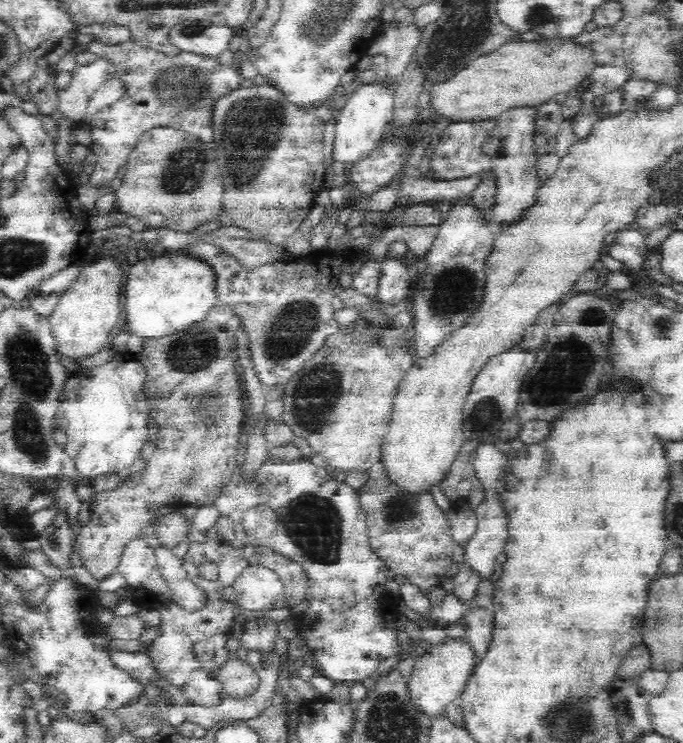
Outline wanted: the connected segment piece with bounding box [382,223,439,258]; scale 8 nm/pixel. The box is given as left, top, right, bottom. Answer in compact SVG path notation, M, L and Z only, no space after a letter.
M404 224L390 225L390 230L382 234L384 242L403 241L412 254L424 258L437 237L439 226L406 226Z

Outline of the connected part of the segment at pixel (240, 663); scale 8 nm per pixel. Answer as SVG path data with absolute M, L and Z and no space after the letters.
M231 655L218 670L216 679L222 683L226 697L236 700L252 696L258 690L258 674L252 666L234 655Z

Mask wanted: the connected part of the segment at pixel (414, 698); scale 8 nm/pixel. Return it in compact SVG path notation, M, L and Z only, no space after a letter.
M448 640L443 644L432 646L431 650L426 654L422 654L420 658L416 657L412 676L410 676L410 680L406 684L411 706L419 714L430 718L445 714L447 705L458 701L468 678L474 674L477 661L474 651L463 640Z

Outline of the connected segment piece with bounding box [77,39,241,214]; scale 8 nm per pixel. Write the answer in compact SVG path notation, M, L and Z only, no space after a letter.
M134 39L115 45L95 40L84 48L97 58L110 61L114 65L115 76L125 86L123 95L102 108L87 125L92 134L91 147L96 155L96 165L93 166L93 174L77 188L77 198L84 212L92 214L98 199L111 189L110 182L125 169L134 146L145 132L170 127L212 144L213 100L238 88L241 77L232 66L222 66L216 58L184 52L170 56L153 47L142 46Z

